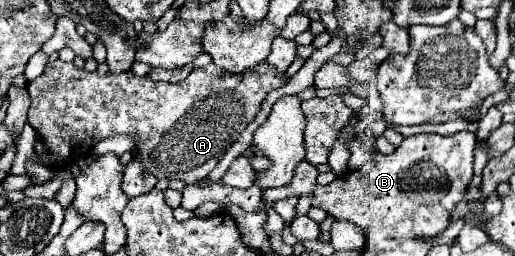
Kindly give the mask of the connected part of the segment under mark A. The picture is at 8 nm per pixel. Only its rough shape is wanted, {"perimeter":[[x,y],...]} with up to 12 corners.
{"perimeter":[[56,60],[28,84],[34,150],[66,168],[128,134],[196,184],[286,78],[210,64],[178,84]]}

